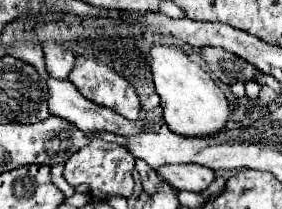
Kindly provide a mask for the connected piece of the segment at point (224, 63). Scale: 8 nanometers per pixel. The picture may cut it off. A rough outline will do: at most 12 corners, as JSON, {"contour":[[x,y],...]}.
{"contour":[[201,48],[211,72],[225,84],[261,74],[253,64],[223,48]]}

